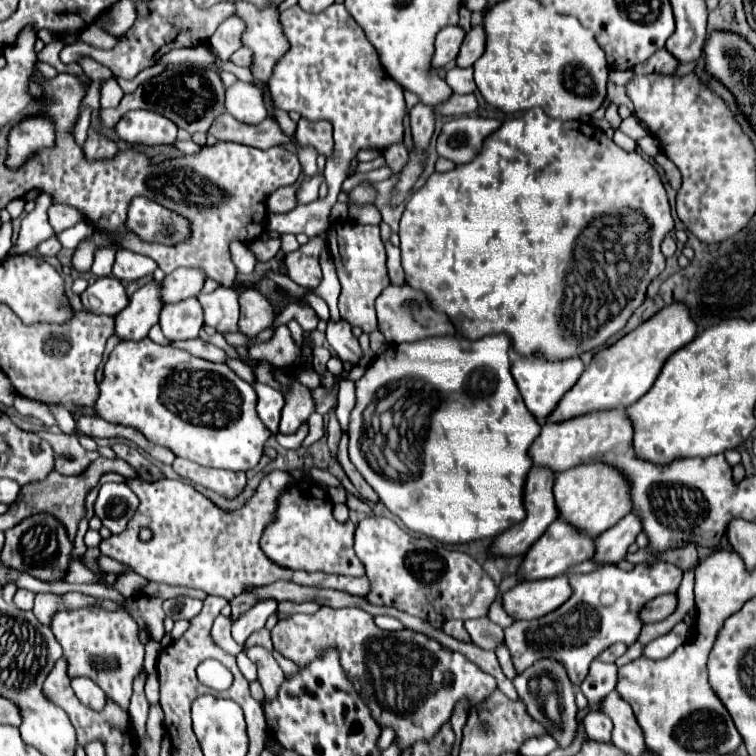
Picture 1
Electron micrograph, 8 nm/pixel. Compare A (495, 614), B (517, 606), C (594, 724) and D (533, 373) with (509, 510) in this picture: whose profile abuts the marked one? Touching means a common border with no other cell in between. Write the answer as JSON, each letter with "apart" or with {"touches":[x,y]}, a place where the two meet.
{"A":"apart","B":"apart","C":"apart","D":{"touches":[521,393]}}

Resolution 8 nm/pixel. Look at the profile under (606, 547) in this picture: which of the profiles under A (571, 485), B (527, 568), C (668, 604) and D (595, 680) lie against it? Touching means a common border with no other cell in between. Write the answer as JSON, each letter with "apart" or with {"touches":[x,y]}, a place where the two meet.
{"A":{"touches":[613,525]},"B":{"touches":[595,548]},"C":"apart","D":"apart"}

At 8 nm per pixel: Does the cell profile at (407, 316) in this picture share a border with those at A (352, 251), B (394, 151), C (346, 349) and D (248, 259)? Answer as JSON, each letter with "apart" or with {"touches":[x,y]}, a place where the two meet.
{"A":{"touches":[374,305]},"B":"apart","C":"apart","D":"apart"}

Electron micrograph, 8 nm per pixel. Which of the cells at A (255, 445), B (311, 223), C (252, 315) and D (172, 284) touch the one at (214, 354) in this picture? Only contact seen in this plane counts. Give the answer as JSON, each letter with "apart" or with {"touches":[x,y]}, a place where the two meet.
{"A":{"touches":[195,355]},"B":"apart","C":"apart","D":"apart"}

